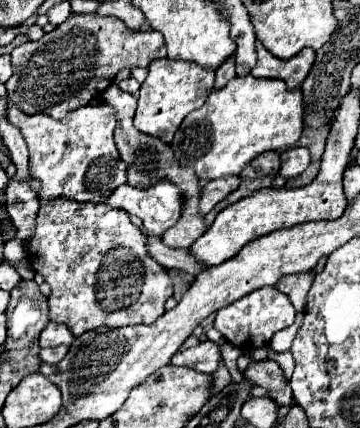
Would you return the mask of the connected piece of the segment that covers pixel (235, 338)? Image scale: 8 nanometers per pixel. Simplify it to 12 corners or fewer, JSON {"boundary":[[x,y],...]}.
{"boundary":[[276,287],[216,313],[214,327],[240,349],[268,345],[296,309]]}

